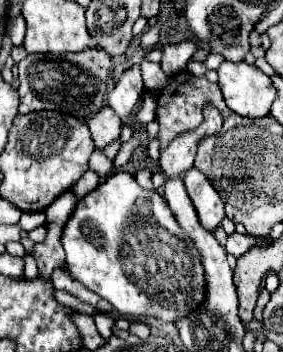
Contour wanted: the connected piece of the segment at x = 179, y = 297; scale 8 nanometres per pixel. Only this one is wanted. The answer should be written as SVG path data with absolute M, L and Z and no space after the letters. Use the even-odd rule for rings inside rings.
M114 172L76 202L62 238L66 270L108 300L122 316L160 316L174 322L204 300L200 254L158 192L144 190L130 172Z

